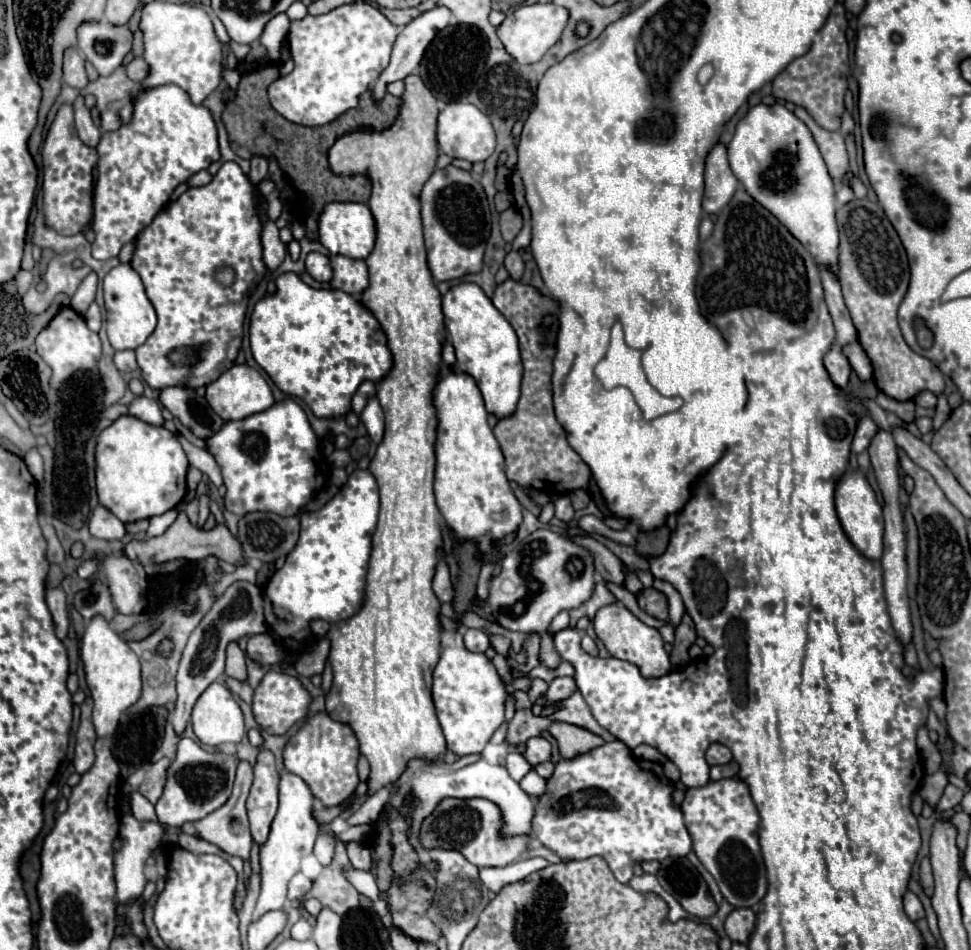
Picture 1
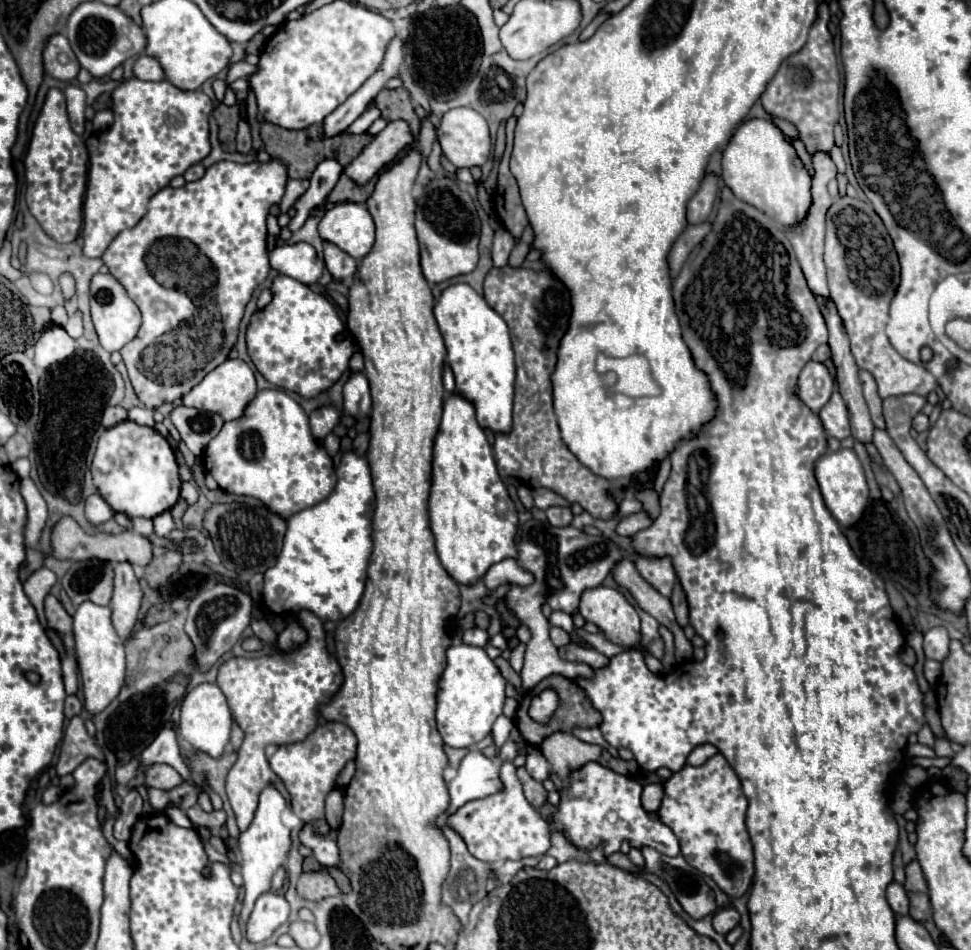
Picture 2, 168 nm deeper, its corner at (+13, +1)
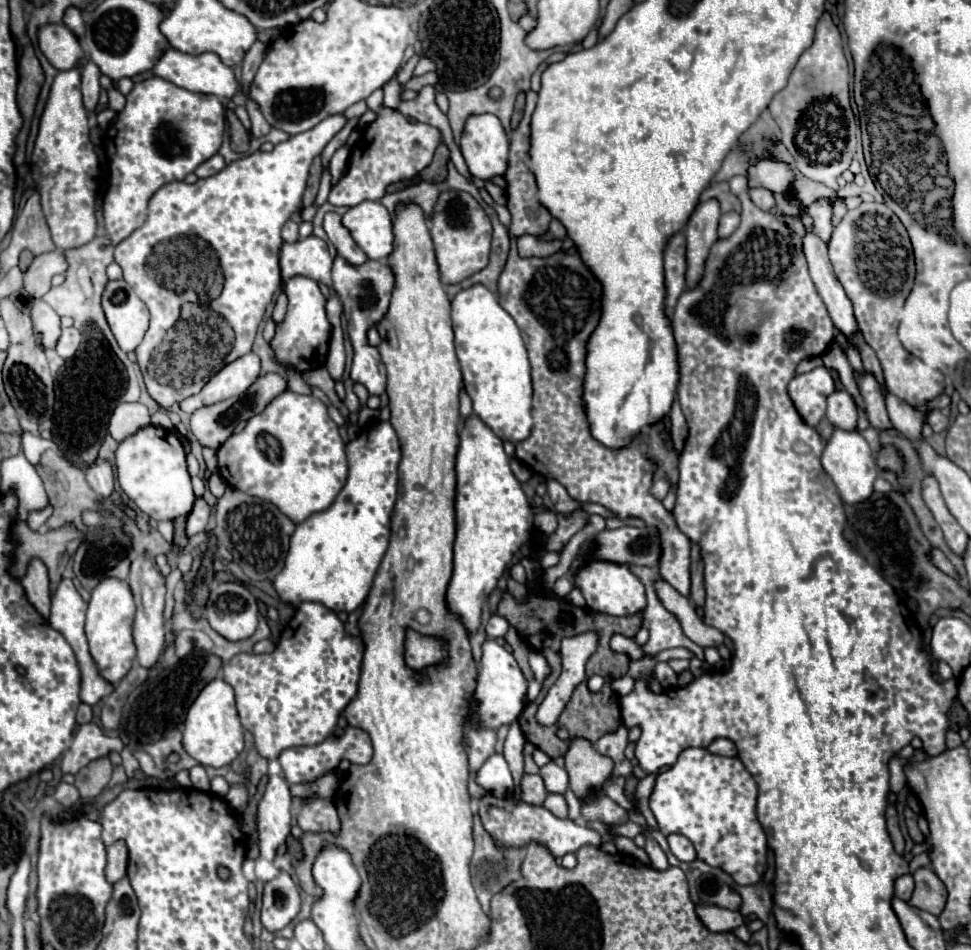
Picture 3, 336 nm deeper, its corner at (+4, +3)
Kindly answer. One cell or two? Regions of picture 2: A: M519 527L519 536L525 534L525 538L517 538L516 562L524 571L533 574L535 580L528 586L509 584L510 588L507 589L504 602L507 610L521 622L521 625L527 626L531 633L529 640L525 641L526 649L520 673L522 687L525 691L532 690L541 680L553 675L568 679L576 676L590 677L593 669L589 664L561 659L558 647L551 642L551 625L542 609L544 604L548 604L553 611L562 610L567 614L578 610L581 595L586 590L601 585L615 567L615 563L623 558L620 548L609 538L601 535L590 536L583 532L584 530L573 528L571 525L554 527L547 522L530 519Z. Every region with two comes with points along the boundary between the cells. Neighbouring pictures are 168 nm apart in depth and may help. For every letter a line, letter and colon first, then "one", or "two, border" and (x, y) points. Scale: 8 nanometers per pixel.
A: one

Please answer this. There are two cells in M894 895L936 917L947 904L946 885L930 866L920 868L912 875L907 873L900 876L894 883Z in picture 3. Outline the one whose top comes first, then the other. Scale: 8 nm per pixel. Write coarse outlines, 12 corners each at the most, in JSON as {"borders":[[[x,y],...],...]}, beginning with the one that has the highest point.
{"borders":[[[930,866],[916,870],[908,904],[939,917],[946,885]],[[910,873],[894,883],[894,895],[904,902],[910,900],[915,882]]]}

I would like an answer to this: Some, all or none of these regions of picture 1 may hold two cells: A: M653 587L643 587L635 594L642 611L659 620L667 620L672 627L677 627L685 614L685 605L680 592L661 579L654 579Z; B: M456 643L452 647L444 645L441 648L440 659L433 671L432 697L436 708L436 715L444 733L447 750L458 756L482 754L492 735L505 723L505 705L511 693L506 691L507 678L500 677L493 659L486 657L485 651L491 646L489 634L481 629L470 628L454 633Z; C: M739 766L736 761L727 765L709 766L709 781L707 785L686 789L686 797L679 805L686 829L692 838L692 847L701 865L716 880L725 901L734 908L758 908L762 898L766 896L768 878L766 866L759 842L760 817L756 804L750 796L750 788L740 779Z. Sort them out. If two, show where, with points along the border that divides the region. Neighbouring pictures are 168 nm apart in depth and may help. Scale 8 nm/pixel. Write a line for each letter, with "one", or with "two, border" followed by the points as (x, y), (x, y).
A: two, border (653, 587), (660, 590), (667, 599), (668, 620)
B: two, border (462, 632), (463, 644), (467, 648), (472, 651), (484, 652)
C: two, border (737, 775), (723, 778), (709, 780)

